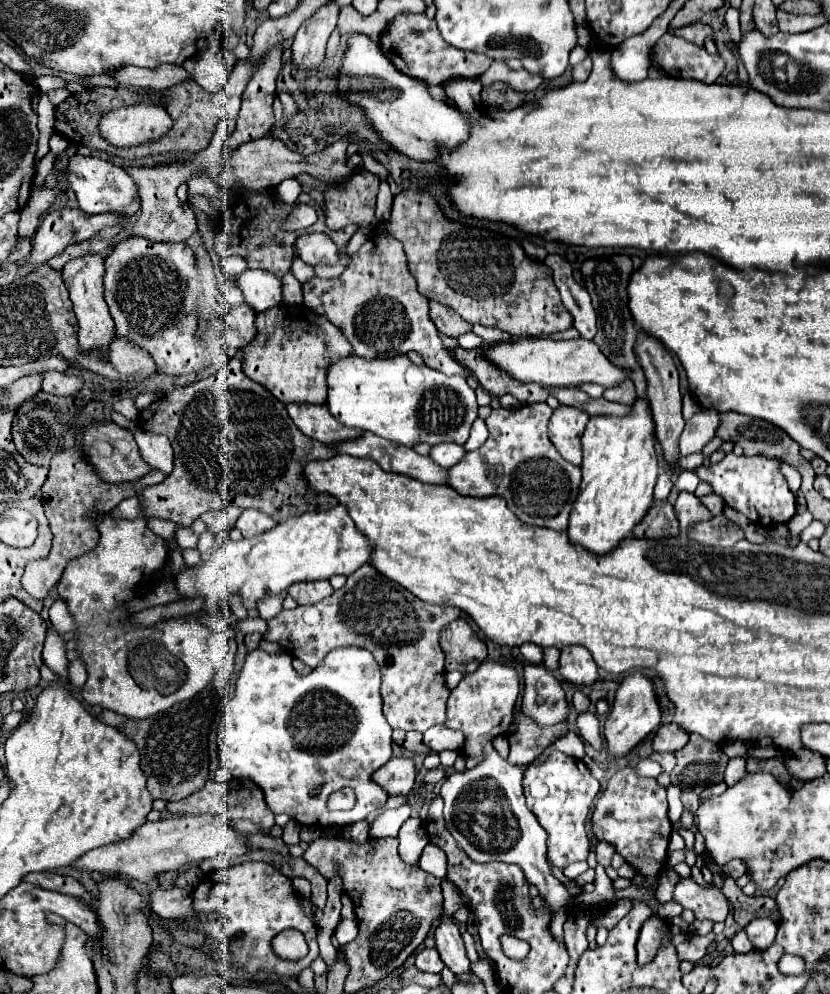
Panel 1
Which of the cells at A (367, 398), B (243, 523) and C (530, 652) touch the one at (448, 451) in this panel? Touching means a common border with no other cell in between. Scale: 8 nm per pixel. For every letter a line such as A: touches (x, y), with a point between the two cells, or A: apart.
A: touches (448, 441)
B: apart
C: apart

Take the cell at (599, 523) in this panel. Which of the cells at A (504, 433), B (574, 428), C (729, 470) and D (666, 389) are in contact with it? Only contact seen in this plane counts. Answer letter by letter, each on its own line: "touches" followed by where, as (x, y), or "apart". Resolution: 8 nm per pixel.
A: touches (574, 497)
B: touches (580, 442)
C: apart
D: touches (651, 415)

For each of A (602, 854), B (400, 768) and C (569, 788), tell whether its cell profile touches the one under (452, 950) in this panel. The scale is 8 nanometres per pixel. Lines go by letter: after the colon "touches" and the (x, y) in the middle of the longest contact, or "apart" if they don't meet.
A: apart
B: apart
C: apart

